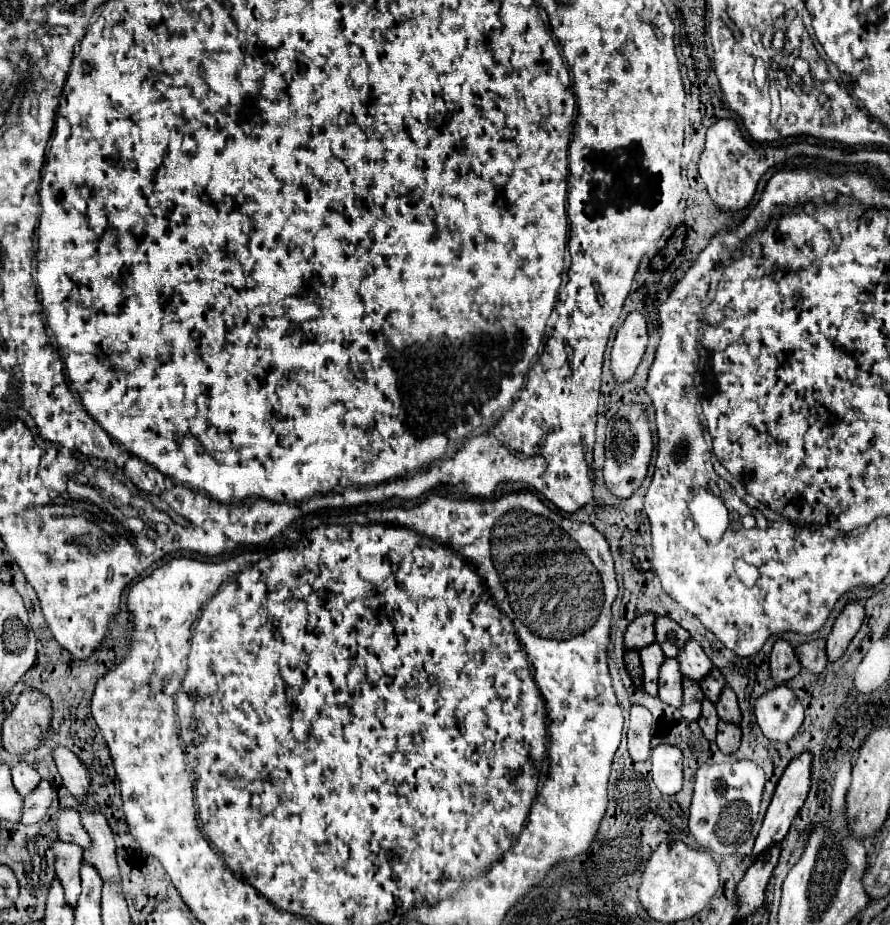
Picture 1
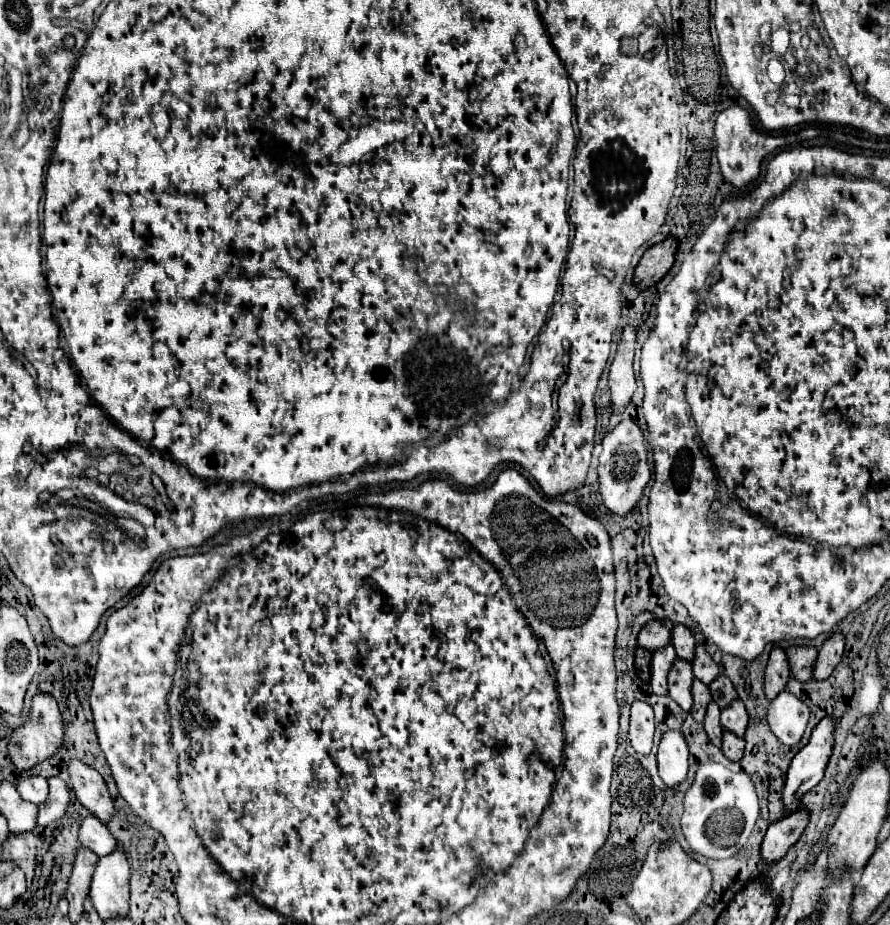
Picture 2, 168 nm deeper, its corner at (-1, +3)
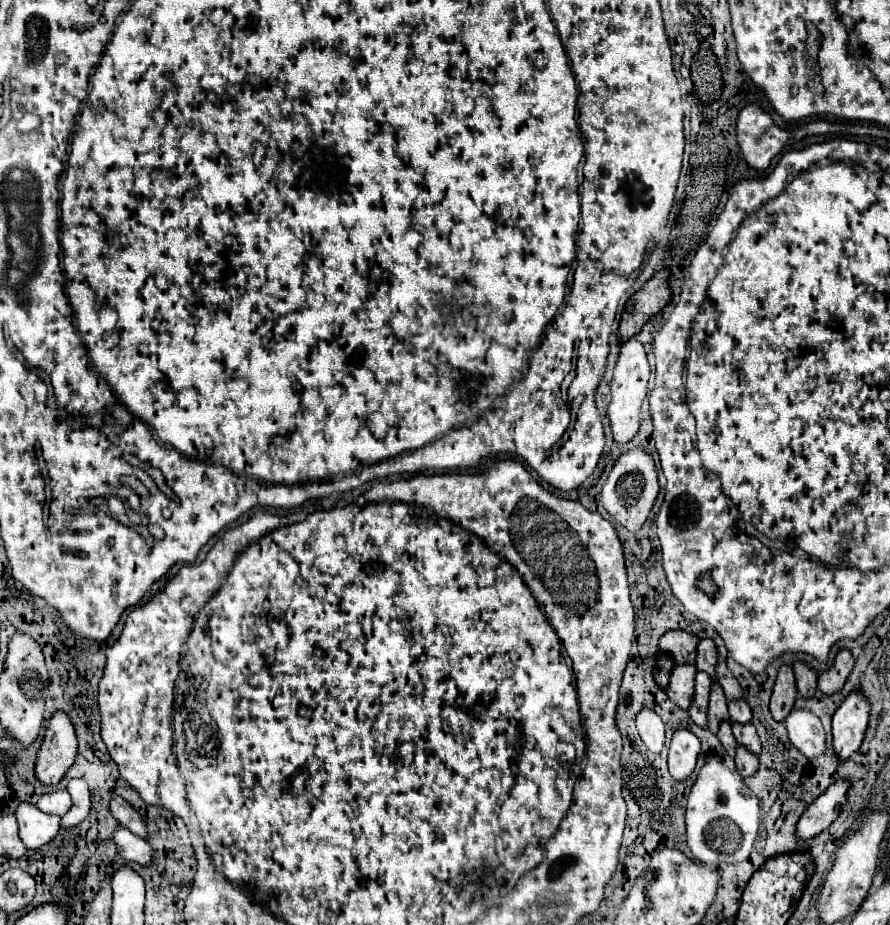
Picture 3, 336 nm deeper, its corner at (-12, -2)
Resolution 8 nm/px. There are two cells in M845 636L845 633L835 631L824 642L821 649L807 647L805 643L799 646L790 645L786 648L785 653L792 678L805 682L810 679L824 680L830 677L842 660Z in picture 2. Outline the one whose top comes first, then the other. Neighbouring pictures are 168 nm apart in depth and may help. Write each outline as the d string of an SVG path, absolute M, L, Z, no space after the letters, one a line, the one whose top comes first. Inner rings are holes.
M834 632L819 649L816 664L814 664L813 679L824 680L830 677L835 667L842 660L845 650L845 633Z
M805 643L799 646L790 645L785 649L793 679L802 682L813 679L814 664L816 664L818 652L818 648L807 647Z

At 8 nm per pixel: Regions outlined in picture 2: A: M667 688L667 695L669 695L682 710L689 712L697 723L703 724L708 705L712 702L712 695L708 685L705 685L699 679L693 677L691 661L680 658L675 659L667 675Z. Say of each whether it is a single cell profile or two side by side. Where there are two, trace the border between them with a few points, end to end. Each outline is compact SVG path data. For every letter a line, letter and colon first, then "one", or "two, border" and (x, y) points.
A: two, border (694, 678), (690, 686), (692, 698), (690, 711)

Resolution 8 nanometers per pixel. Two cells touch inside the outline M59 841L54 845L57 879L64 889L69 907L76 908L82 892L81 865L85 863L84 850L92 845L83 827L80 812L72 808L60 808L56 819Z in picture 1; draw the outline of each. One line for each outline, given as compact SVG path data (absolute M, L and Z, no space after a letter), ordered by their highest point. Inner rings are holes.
M60 808L56 819L59 841L81 846L88 850L92 845L90 836L83 827L80 812L72 808Z
M57 841L54 845L57 879L64 889L69 907L76 908L82 892L81 865L85 863L84 849L76 844Z

